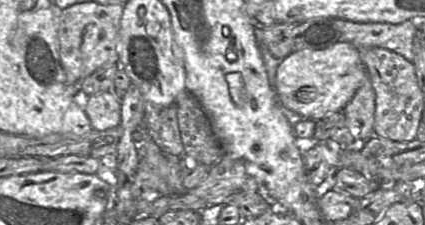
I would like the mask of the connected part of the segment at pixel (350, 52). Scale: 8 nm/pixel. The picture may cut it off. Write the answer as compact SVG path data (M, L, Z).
M337 42L321 50L294 51L284 57L276 73L276 100L306 119L314 121L341 111L367 77L359 49L348 42Z

